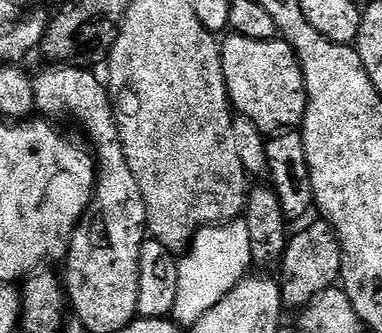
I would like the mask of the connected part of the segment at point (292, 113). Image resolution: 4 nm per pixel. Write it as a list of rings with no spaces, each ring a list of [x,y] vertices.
[[[229,34],[224,39],[220,41],[223,78],[236,115],[255,122],[263,134],[300,129],[305,122],[307,90],[297,51],[280,38],[255,42],[255,38]]]

